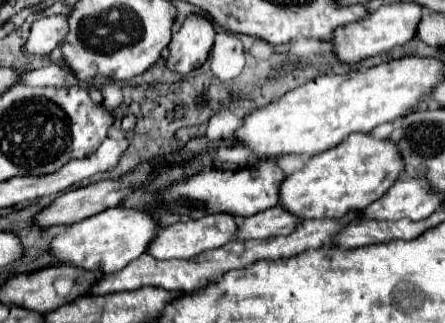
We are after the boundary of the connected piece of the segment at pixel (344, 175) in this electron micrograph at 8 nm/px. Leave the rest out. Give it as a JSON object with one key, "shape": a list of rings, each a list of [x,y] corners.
{"shape":[[[350,135],[330,151],[312,155],[300,171],[288,175],[278,185],[278,205],[302,219],[340,219],[384,195],[400,173],[402,165],[394,143],[370,135]]]}

